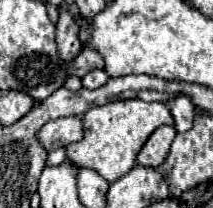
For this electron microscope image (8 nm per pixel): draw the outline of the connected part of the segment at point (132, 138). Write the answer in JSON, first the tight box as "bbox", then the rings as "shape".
{"bbox":[67,98,175,182],"shape":[[[139,98],[115,100],[111,104],[91,108],[83,116],[83,122],[85,122],[85,138],[81,142],[69,144],[67,156],[73,164],[99,172],[107,182],[115,182],[135,166],[139,150],[159,126],[175,124],[169,108],[163,102],[143,102]]]}

